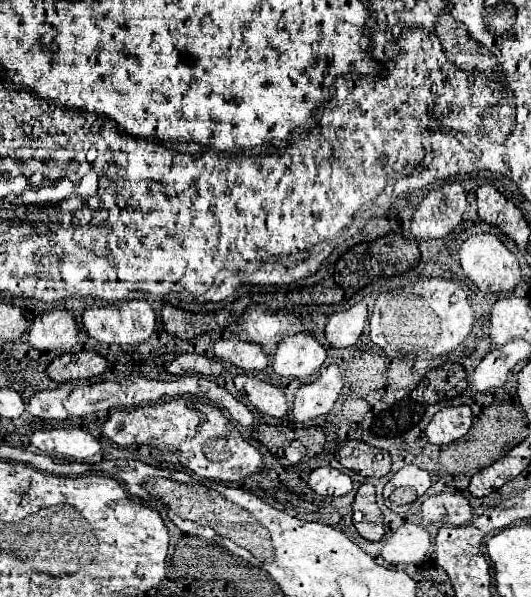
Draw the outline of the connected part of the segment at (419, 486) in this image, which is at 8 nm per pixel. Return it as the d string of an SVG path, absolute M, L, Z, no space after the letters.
M405 466L397 474L393 474L393 478L387 484L387 490L401 488L401 486L411 486L411 488L415 488L417 496L423 496L431 486L431 478L425 470L421 470L417 466Z

